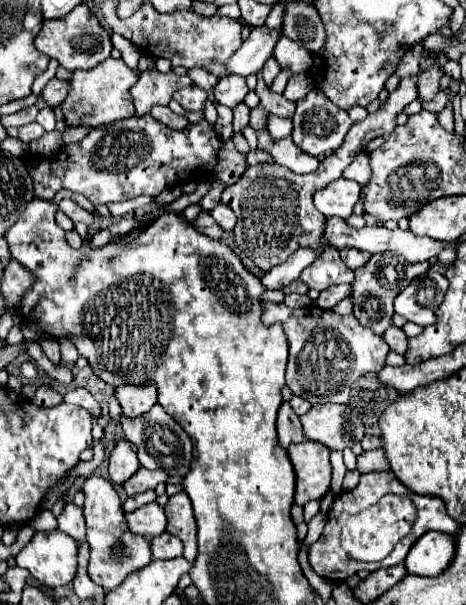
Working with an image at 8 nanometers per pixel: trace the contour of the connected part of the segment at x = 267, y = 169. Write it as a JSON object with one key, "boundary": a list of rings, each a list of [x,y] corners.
{"boundary":[[[407,76],[401,80],[399,88],[389,94],[387,102],[365,120],[355,122],[345,136],[345,142],[333,152],[333,156],[325,156],[319,168],[311,174],[293,174],[279,164],[257,164],[245,170],[245,174],[223,192],[223,204],[227,204],[237,216],[239,222],[235,226],[235,244],[241,250],[249,250],[253,262],[261,270],[269,270],[285,262],[297,248],[301,246],[315,246],[325,226],[325,216],[313,206],[313,194],[319,188],[325,188],[329,182],[339,178],[343,170],[355,160],[355,156],[367,146],[369,140],[375,136],[389,136],[395,128],[397,114],[417,98],[417,76]]]}

